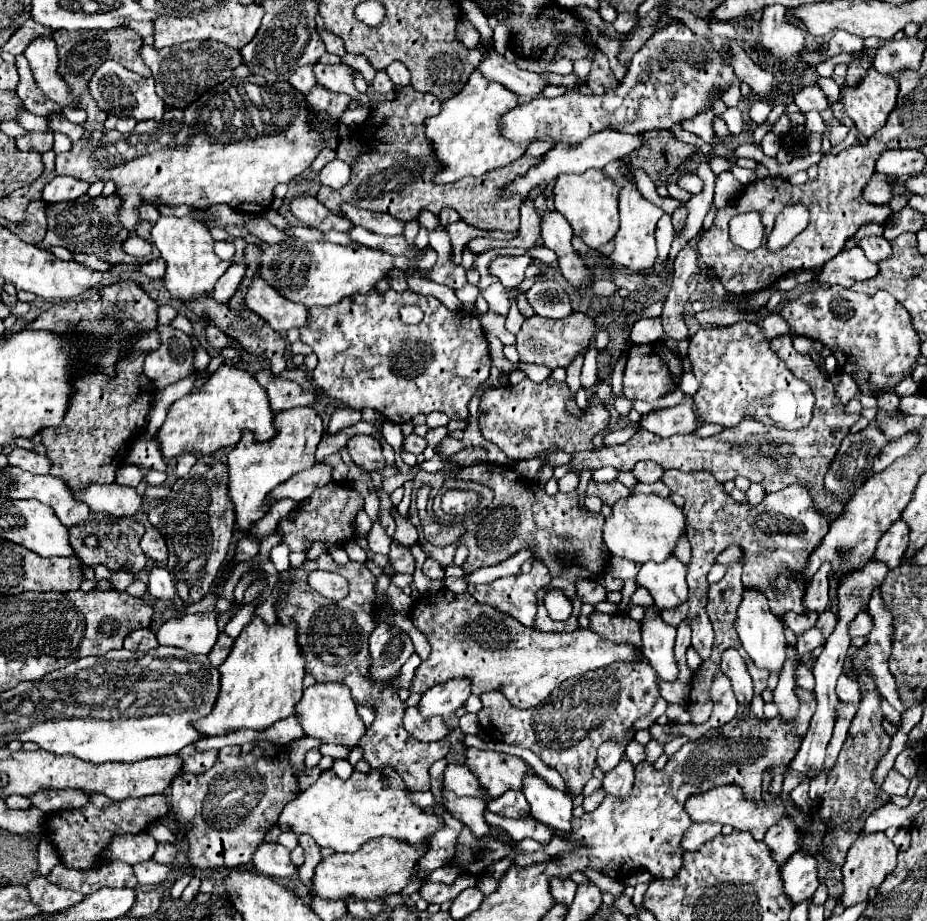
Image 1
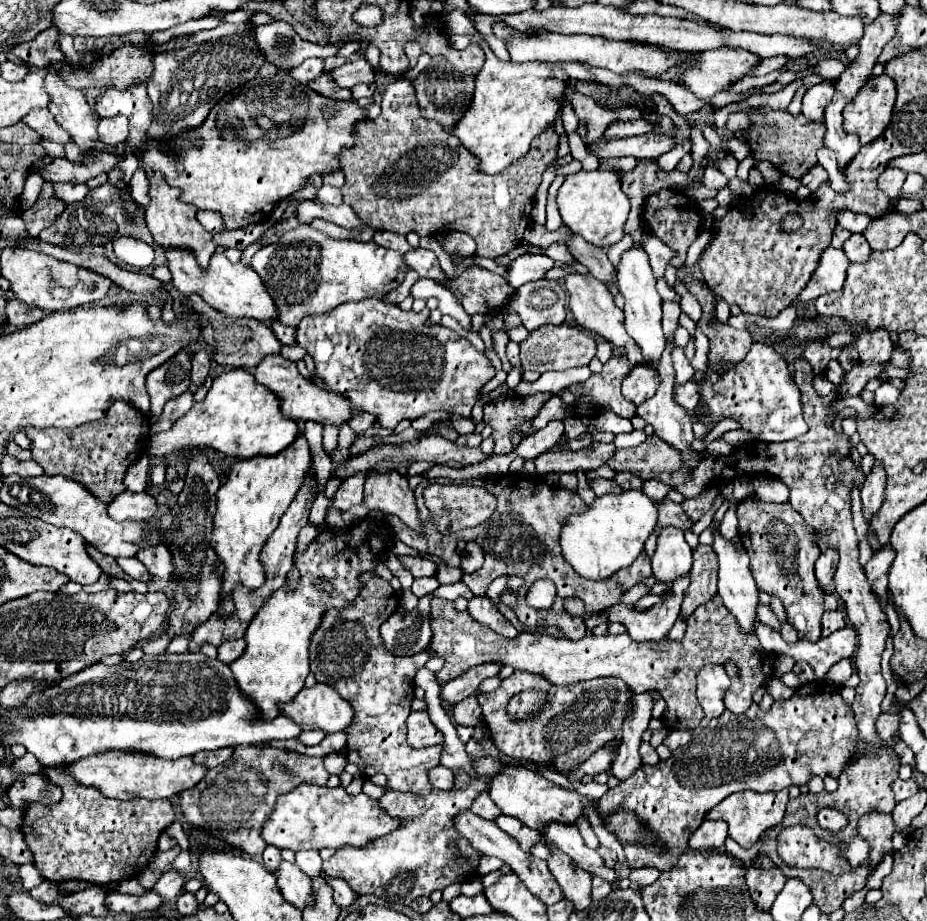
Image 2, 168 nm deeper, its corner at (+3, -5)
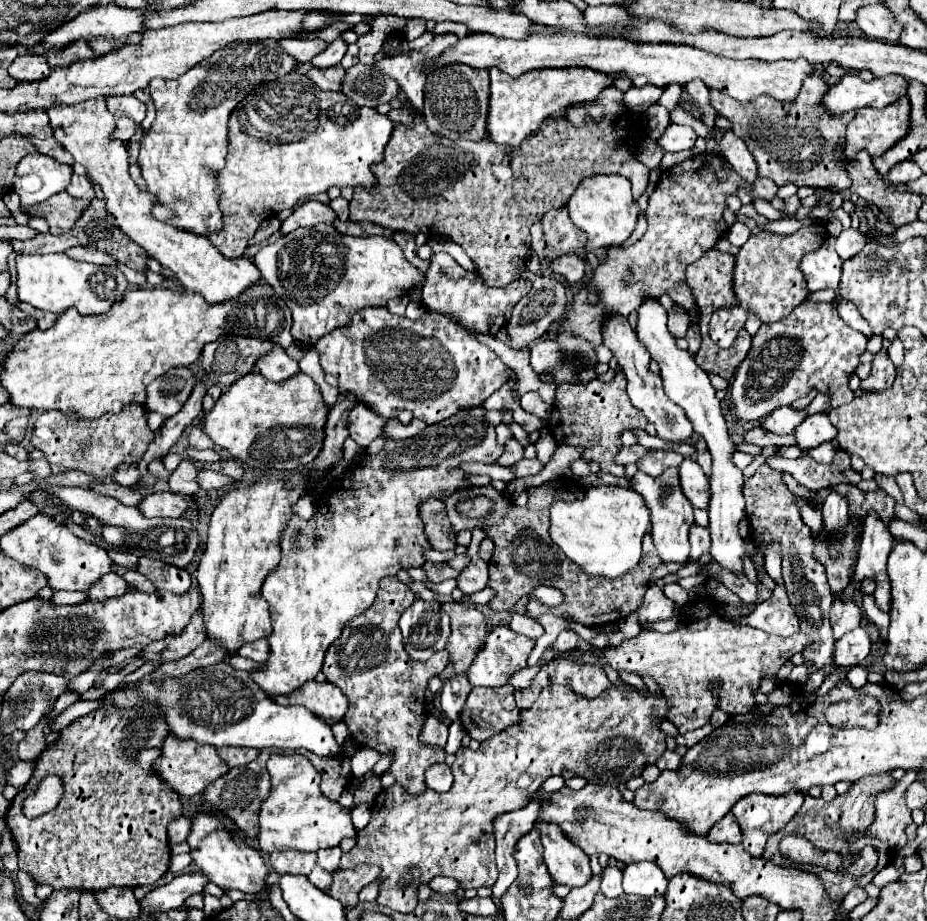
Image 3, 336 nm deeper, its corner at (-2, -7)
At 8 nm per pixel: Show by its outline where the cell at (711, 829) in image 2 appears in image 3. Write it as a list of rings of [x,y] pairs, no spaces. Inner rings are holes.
[[[731,814],[723,816],[721,822],[717,822],[709,834],[707,834],[707,840],[709,842],[727,842],[727,844],[741,844],[741,830],[739,830],[739,824],[735,822],[735,818]]]

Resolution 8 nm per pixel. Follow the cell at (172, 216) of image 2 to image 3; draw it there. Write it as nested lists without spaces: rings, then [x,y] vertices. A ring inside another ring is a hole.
[[[275,40],[241,42],[235,48],[221,48],[177,80],[149,82],[157,118],[141,138],[137,162],[147,190],[155,196],[153,216],[157,220],[197,236],[221,232],[223,214],[213,178],[225,166],[227,118],[255,86],[295,70],[297,64]]]

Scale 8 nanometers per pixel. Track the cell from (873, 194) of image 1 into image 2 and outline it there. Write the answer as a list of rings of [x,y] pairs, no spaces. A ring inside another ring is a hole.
[[[888,166],[888,168],[880,174],[880,178],[878,178],[878,186],[880,186],[880,190],[884,190],[890,198],[894,198],[894,196],[900,194],[900,188],[902,188],[904,180],[906,180],[906,172],[902,172],[900,168],[890,168],[890,166]]]

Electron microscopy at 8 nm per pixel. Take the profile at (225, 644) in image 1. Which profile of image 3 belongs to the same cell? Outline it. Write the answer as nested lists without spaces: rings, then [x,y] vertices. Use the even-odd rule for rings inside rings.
[[[267,638],[253,640],[253,642],[249,642],[249,644],[245,644],[245,646],[241,646],[241,648],[239,648],[239,656],[243,656],[243,658],[251,658],[251,660],[255,660],[255,662],[265,660],[265,658],[267,658],[267,654],[269,654]]]

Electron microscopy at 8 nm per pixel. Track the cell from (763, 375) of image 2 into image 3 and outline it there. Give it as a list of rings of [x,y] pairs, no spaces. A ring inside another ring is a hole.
[[[813,414],[807,416],[793,432],[799,448],[815,448],[825,440],[833,440],[837,434],[835,426],[829,422],[827,414]]]

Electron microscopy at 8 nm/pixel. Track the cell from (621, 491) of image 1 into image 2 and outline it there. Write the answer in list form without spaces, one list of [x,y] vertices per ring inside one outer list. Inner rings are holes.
[[[592,478],[592,480],[588,480],[588,484],[596,496],[604,496],[610,492],[622,492],[622,488],[616,486],[614,480],[606,480],[606,478]]]

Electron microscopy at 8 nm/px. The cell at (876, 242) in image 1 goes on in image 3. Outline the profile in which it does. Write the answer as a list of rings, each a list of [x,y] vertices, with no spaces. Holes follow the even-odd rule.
[[[843,230],[837,240],[835,240],[835,246],[837,246],[837,254],[841,256],[841,260],[849,260],[853,256],[857,256],[857,252],[861,252],[861,248],[867,244],[867,236],[859,234],[859,230]]]

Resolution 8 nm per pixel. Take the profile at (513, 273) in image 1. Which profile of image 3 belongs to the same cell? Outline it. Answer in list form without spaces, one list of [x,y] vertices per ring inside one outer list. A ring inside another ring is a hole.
[[[567,254],[567,256],[561,256],[561,258],[555,258],[549,262],[549,270],[553,274],[559,274],[563,276],[567,282],[577,282],[583,278],[585,270],[587,270],[587,264],[575,256],[575,254]]]

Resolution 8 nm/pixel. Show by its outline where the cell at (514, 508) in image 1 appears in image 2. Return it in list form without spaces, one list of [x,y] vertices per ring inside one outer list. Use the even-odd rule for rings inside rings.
[[[502,476],[498,480],[484,478],[482,488],[486,488],[488,492],[492,492],[498,498],[498,508],[492,514],[492,518],[474,528],[464,528],[460,532],[450,532],[450,534],[438,532],[438,528],[430,520],[430,524],[426,526],[428,548],[430,548],[430,554],[436,554],[438,558],[446,560],[448,566],[456,566],[456,542],[460,538],[474,540],[482,546],[484,556],[486,556],[484,566],[478,572],[462,578],[462,582],[474,592],[474,596],[484,596],[488,584],[498,576],[516,574],[516,576],[524,578],[526,588],[520,588],[520,592],[518,592],[520,600],[516,600],[516,604],[512,606],[520,624],[524,624],[528,628],[558,626],[566,638],[578,640],[584,636],[584,622],[582,622],[582,618],[572,618],[564,610],[566,598],[580,598],[584,602],[584,608],[588,614],[592,614],[592,612],[600,614],[600,612],[616,606],[620,602],[622,594],[628,592],[634,584],[652,576],[650,556],[644,550],[630,568],[620,570],[620,574],[614,574],[608,582],[584,582],[584,578],[576,578],[576,572],[572,570],[572,566],[568,566],[568,562],[564,562],[564,558],[560,558],[560,542],[558,542],[560,526],[562,526],[564,518],[568,514],[580,514],[580,512],[588,510],[588,506],[576,492],[568,492],[568,490],[562,492],[562,490],[548,486],[546,482],[542,482],[538,478],[524,478],[524,476]],[[486,482],[490,484],[490,488],[486,488]],[[538,578],[550,578],[558,588],[556,602],[548,610],[534,610],[526,604],[526,590]],[[578,620],[580,620],[580,624],[578,624]]]

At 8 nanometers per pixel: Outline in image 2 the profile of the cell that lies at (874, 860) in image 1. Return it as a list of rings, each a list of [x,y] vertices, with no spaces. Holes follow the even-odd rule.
[[[868,812],[858,822],[858,834],[864,836],[872,850],[870,850],[870,868],[874,868],[886,852],[892,852],[892,834],[894,834],[894,822],[892,814],[884,812]]]

